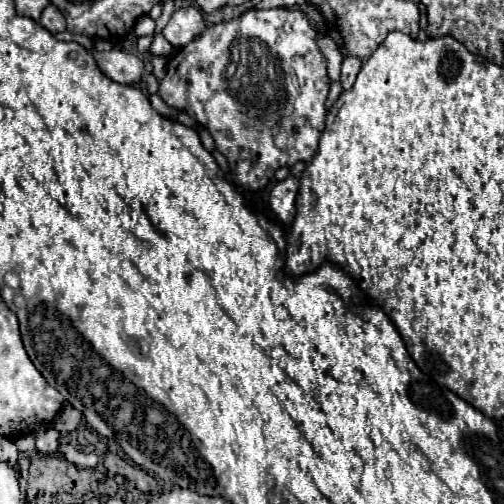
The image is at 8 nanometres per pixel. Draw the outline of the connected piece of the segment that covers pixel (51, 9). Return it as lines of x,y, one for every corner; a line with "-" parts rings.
49,4
49,6
43,10
39,22
41,22
41,26
45,26
51,34
65,30
65,18
63,18
63,14
57,10
57,6
53,6
53,4

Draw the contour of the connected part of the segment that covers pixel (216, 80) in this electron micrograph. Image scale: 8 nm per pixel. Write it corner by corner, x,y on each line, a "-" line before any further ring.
249,8
245,10
241,16
229,20
229,22
221,22
221,24
209,24
195,40
191,40
187,46
183,46
169,62
167,62
167,76
165,80
159,84
159,96
163,98
163,102
171,108
183,110
189,116
193,116
199,124
203,124
215,144
217,150
227,158
229,166
231,166
231,174
235,178
235,182
245,188
245,190
261,190
269,184
269,180
273,178
275,170
281,166
293,166
295,162
303,160
303,162
311,162
311,158
317,154
317,146
319,146
319,138
321,138
321,130
325,128
325,100
329,96
329,74
327,74
327,60
321,54
319,46
317,46
317,32
311,28
309,18
305,12
301,10
289,10
289,8

